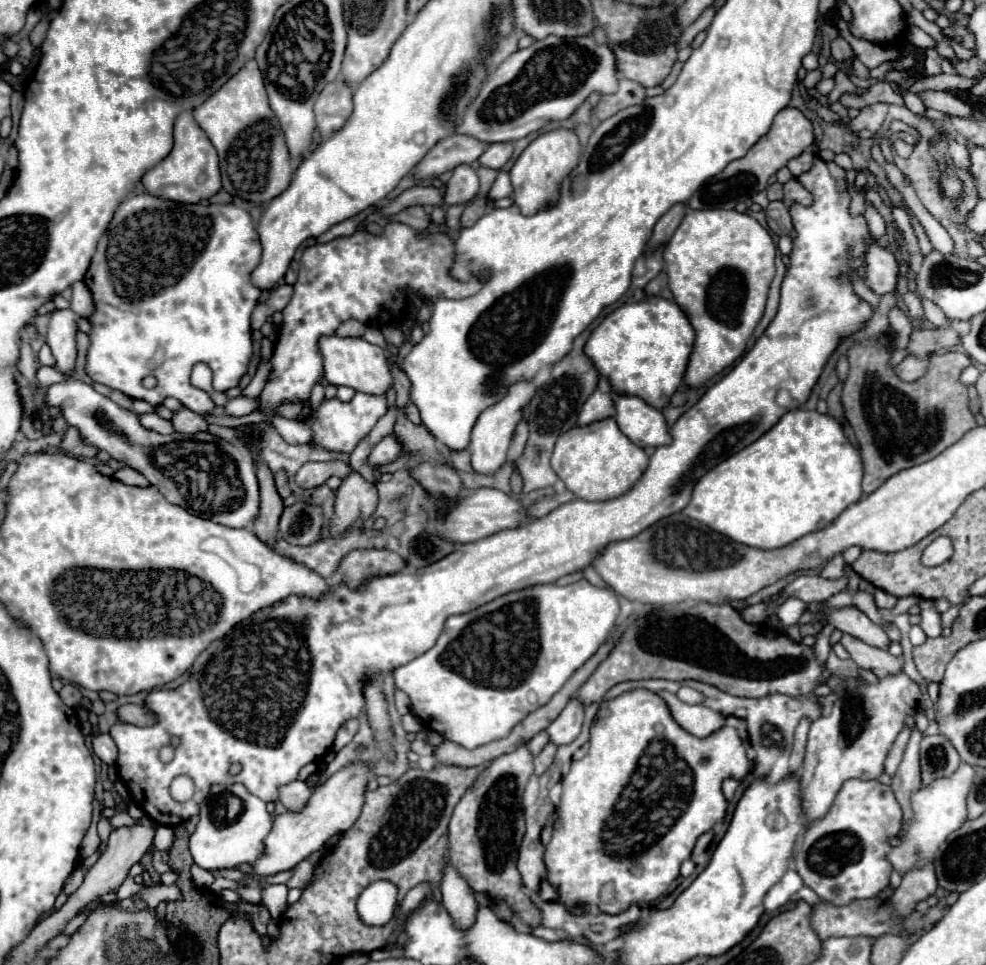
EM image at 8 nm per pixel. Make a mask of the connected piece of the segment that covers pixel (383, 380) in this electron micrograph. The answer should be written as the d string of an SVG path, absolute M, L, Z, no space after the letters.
M337 333L321 335L319 337L319 353L323 357L325 379L331 385L347 385L361 393L383 395L383 393L387 393L389 385L393 383L385 351L379 345L365 341L363 337L339 337Z

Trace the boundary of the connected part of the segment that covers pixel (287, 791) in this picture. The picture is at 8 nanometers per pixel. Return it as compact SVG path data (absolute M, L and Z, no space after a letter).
M293 781L293 783L287 783L285 787L281 787L279 801L285 805L285 809L299 813L307 805L311 793L313 791L303 781Z

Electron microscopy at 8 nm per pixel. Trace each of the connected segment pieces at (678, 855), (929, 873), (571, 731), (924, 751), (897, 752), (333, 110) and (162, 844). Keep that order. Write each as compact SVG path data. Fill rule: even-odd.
M635 689L635 691L615 697L611 701L603 701L597 711L597 717L591 725L591 739L589 739L587 753L581 759L571 763L569 773L561 781L563 795L561 795L561 803L559 803L559 815L557 815L557 821L553 827L553 837L545 847L543 859L545 859L545 867L547 867L547 881L557 887L559 901L567 909L577 907L577 905L595 905L595 907L599 907L599 911L603 911L607 915L619 915L619 913L627 911L631 905L651 903L651 901L659 899L667 891L667 887L679 877L679 867L685 859L689 859L697 839L703 833L707 833L717 821L721 821L725 817L727 801L721 793L721 783L727 777L743 779L747 775L747 771L749 771L749 759L747 759L743 743L733 727L723 727L721 731L717 731L705 739L697 739L673 721L665 701L659 695L645 691L645 689Z
M929 861L927 865L919 869L911 869L903 875L901 885L895 889L891 897L893 911L897 915L907 915L909 911L915 909L917 901L927 899L935 891L937 891L937 875L935 875L933 861Z
M573 697L565 709L561 711L561 715L547 727L549 739L555 745L565 745L571 743L579 733L581 733L581 725L583 725L583 709L585 705Z
M925 735L921 741L921 779L931 785L935 779L951 777L961 765L957 749L943 735Z
M905 727L905 731L901 731L901 735L897 737L897 741L893 743L891 753L889 753L887 761L885 761L885 771L887 771L887 775L893 775L893 773L897 771L897 767L899 767L899 763L901 763L901 759L903 759L907 741L909 741L909 733L911 733L911 729Z
M333 81L325 85L317 103L315 117L321 137L329 137L341 129L353 111L353 87L347 81Z
M159 825L157 827L157 833L155 833L155 841L153 841L153 847L161 853L169 851L173 847L173 829L171 827L165 827L165 825Z

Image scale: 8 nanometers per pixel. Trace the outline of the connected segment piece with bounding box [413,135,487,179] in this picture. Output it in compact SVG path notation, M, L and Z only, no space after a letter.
M451 135L441 139L427 155L415 165L413 177L415 179L429 179L439 177L445 171L453 171L457 165L475 161L483 151L485 143L477 143L477 139L469 139L467 135Z

